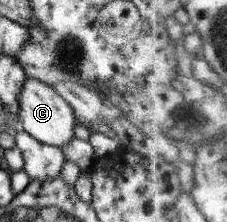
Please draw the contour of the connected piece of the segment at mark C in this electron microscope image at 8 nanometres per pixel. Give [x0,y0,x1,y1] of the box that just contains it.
[17,79,77,149]

